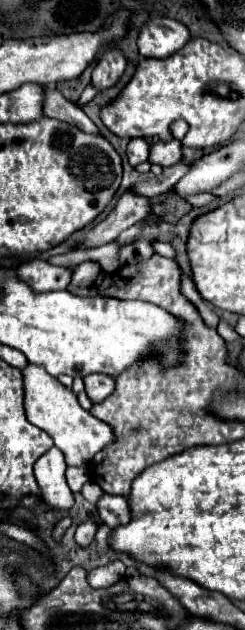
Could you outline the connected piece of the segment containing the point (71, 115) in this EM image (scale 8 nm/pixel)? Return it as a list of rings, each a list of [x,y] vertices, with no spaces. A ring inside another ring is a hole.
[[[56,88],[48,90],[48,100],[44,100],[44,114],[48,118],[56,118],[62,122],[68,122],[88,134],[96,134],[100,136],[98,126],[82,112],[82,108],[78,108],[74,102],[66,100]]]

